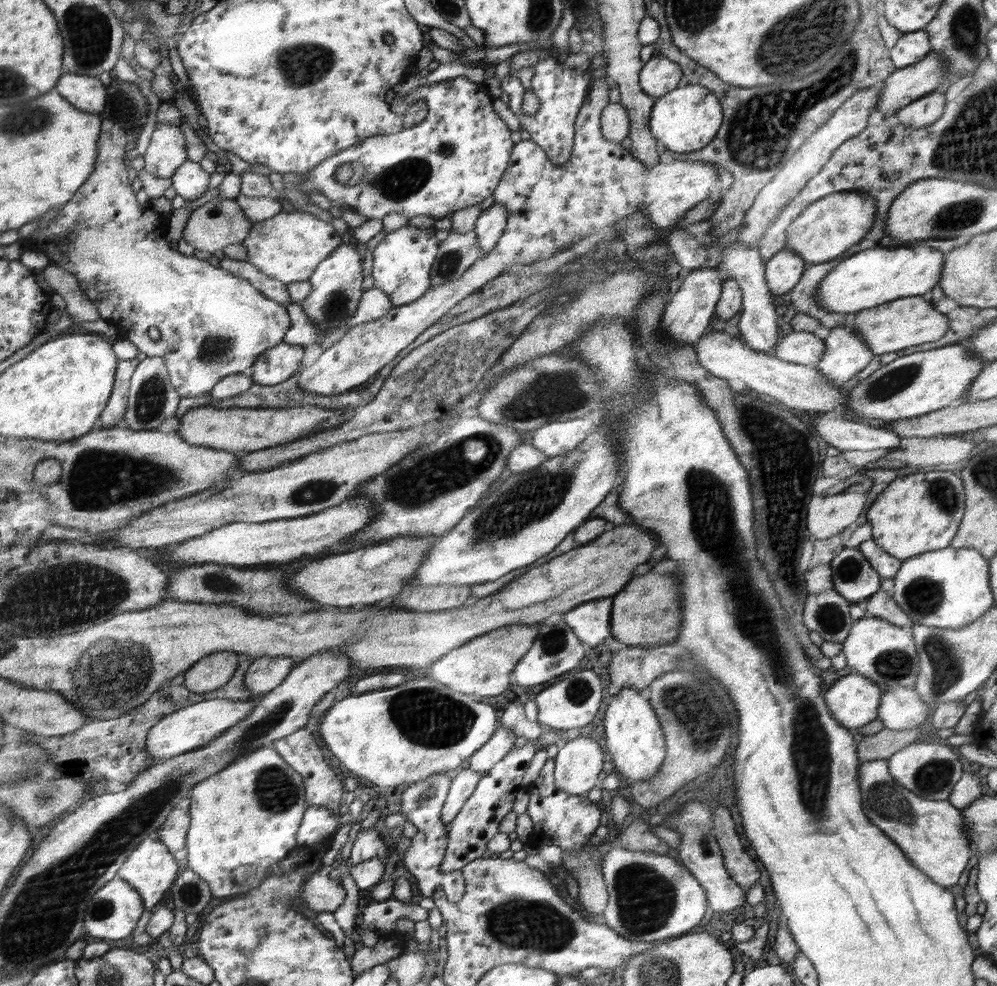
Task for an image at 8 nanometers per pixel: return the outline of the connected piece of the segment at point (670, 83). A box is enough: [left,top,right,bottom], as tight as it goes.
[639,56,682,98]

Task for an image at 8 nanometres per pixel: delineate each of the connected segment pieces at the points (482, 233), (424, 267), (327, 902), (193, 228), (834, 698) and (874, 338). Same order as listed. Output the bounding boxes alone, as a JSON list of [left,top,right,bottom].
[[474,202,507,257],[374,226,438,307],[303,848,346,912],[183,193,252,253],[824,672,882,730],[853,296,949,356]]

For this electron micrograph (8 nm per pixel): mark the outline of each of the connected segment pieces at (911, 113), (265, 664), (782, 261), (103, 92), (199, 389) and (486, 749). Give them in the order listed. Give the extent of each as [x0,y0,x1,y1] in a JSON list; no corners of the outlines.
[[896,92,945,129],[244,657,292,694],[766,249,808,295],[56,72,108,114],[24,120,291,397],[470,727,516,772]]

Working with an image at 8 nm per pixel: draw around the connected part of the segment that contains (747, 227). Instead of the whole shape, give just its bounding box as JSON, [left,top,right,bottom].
[737,81,884,247]

